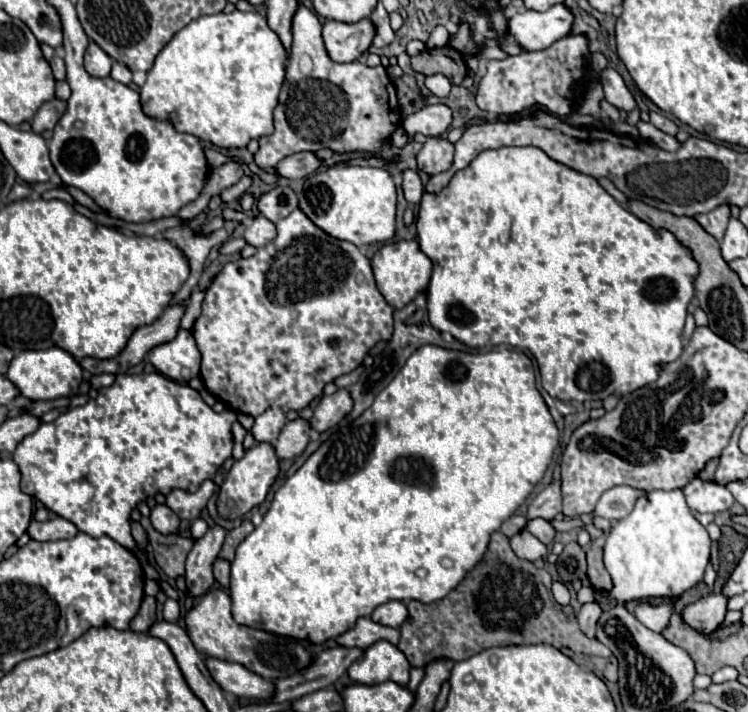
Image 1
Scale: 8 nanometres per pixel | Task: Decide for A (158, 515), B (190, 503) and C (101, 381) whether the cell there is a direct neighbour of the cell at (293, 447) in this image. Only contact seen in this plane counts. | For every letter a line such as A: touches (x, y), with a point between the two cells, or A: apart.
A: apart
B: apart
C: apart

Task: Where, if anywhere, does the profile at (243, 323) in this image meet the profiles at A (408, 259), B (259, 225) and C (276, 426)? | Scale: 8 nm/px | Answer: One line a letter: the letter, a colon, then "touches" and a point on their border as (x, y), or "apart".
A: touches (377, 285)
B: touches (270, 240)
C: touches (269, 407)

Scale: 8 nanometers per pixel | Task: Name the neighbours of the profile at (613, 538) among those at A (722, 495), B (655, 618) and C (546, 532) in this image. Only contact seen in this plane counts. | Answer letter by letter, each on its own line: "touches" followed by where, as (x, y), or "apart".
A: touches (685, 499)
B: touches (672, 595)
C: apart

